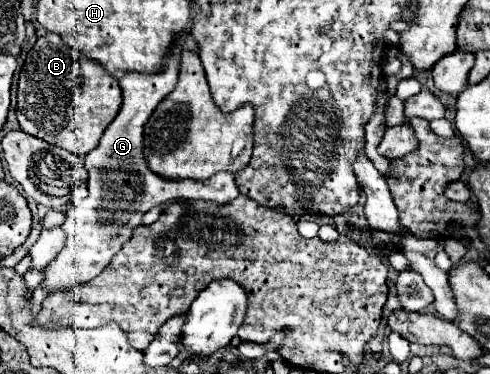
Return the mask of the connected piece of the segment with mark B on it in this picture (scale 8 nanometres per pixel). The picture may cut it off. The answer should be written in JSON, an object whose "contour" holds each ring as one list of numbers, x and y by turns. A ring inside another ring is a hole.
{"contour":[[58,33,38,37,34,47,28,51,18,79,16,117,20,121,20,129,84,157,96,147,100,135,108,123,112,123,118,109,118,81,104,71,100,63,70,47]]}

